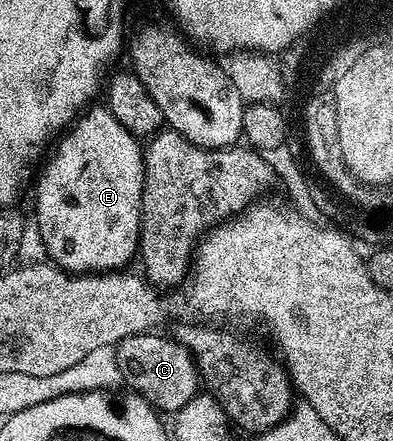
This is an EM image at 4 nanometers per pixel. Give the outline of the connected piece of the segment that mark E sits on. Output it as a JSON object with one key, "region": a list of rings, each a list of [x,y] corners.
{"region":[[[106,105],[98,106],[91,106],[79,115],[53,144],[48,158],[41,164],[42,176],[34,187],[34,219],[38,222],[38,235],[50,254],[47,255],[49,262],[71,273],[121,270],[140,251],[138,231],[142,227],[144,147],[128,129],[124,129]]]}

